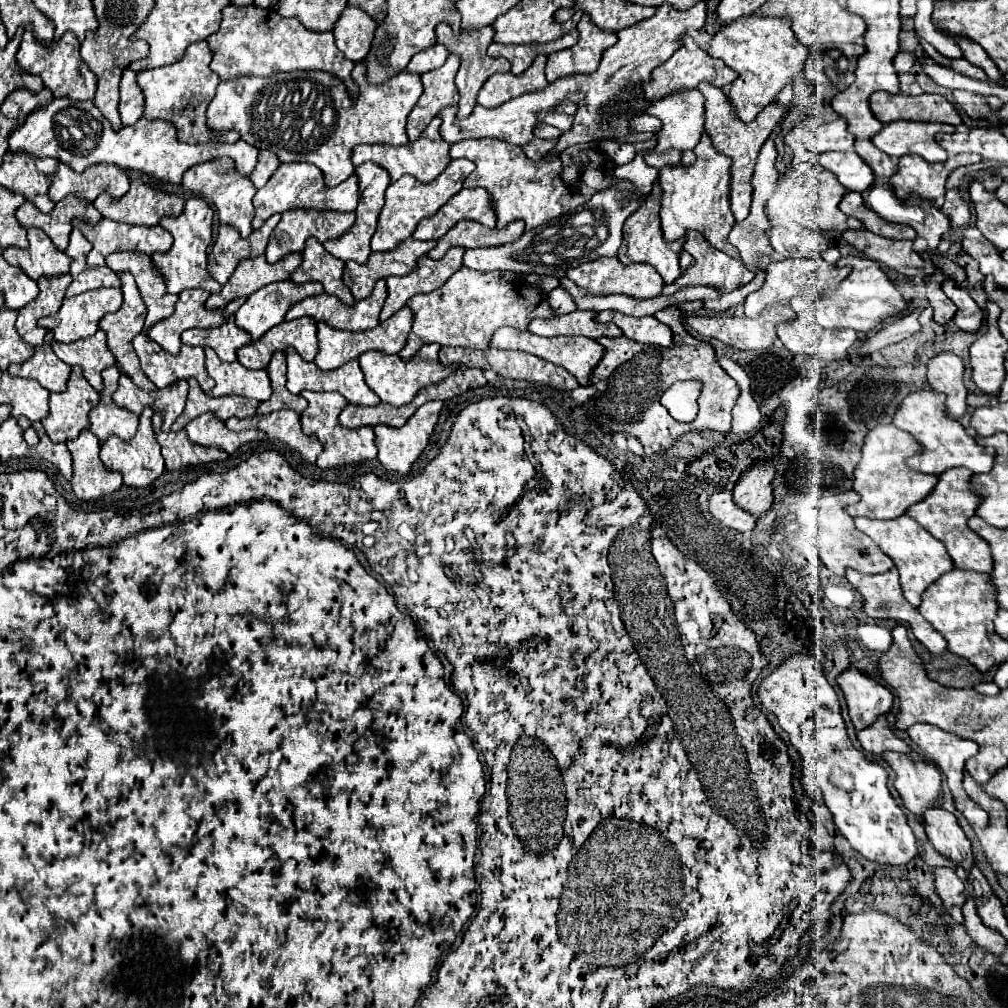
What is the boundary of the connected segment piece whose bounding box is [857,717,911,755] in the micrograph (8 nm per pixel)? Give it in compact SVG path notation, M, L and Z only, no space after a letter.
M881 717L881 721L875 721L869 729L857 733L857 739L861 743L861 747L869 753L883 753L883 751L895 751L895 753L911 753L911 747L893 735L893 731L889 729L889 723L885 717Z

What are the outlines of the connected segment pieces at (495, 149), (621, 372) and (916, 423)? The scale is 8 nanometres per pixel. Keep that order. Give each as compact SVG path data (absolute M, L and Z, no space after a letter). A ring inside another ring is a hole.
M465 139L459 143L453 143L450 147L451 159L465 158L475 163L475 171L465 179L463 187L483 187L489 193L493 211L497 215L497 229L507 227L511 221L525 221L525 229L531 231L551 219L561 217L563 213L572 212L570 207L573 191L569 193L569 187L559 179L553 177L553 173L561 173L561 161L531 161L521 147L509 145L505 141L497 139Z
M681 303L659 311L655 317L671 327L673 345L671 347L655 347L641 345L629 341L627 337L601 337L597 343L605 347L603 359L591 373L591 385L597 389L595 397L585 403L587 417L603 425L609 421L611 433L625 433L627 437L639 439L647 453L661 453L669 449L681 435L689 431L719 431L723 435L731 435L731 409L737 403L741 389L737 383L719 367L715 359L715 351L709 343L691 337L683 325L683 317L697 313L703 303ZM677 381L699 381L699 413L693 423L675 421L665 407L661 407L661 395Z
M915 391L901 401L899 409L893 415L893 425L911 433L913 439L921 445L921 453L907 457L907 465L921 473L939 475L951 467L965 467L973 473L989 473L993 465L993 449L979 447L971 435L965 433L959 421L945 417L945 395L937 391Z

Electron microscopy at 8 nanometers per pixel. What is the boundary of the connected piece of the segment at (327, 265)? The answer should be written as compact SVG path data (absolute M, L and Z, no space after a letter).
M311 237L303 251L303 263L297 267L291 281L295 285L317 281L323 285L325 293L335 295L341 303L351 307L355 303L355 299L349 293L349 289L343 285L343 279L341 279L343 265L345 265L343 261L335 259L331 253L327 253L323 249L323 245L317 239Z

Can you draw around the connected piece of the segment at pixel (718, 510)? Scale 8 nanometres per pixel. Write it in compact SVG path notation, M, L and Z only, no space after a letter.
M719 491L709 497L709 513L723 527L729 527L729 529L735 529L741 533L751 531L755 527L755 517L737 509L731 501L729 491Z

